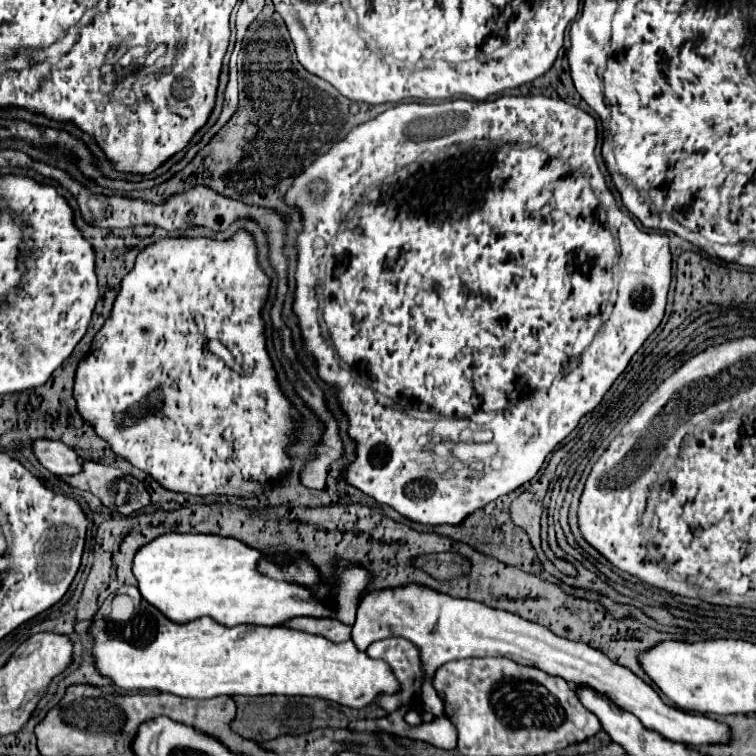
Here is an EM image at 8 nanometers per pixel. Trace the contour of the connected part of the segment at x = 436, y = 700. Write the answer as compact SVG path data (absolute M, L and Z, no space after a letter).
M426 681L422 687L422 707L434 717L444 717L444 701L438 697L430 681Z

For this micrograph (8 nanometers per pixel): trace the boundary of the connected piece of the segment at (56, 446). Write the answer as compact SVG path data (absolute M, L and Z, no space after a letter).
M50 439L32 441L32 451L42 463L42 467L46 467L54 475L74 475L80 471L78 455L60 441Z

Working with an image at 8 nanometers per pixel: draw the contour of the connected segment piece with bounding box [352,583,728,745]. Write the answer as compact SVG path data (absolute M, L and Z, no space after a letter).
M410 583L404 587L378 589L360 599L356 623L352 627L352 641L356 649L366 651L372 641L388 637L404 637L418 645L426 679L434 675L436 667L454 659L506 657L522 665L538 667L550 675L560 675L570 685L590 685L620 709L636 715L644 727L658 731L662 737L672 741L690 745L728 741L728 727L724 723L708 719L706 715L686 713L678 707L666 705L648 683L636 677L630 669L612 663L602 651L552 635L552 631L546 627L524 621L508 611L492 609L478 601L450 597L426 585Z

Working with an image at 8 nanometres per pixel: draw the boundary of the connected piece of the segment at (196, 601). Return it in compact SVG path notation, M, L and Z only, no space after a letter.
M170 531L136 551L132 573L138 581L140 595L174 623L188 623L202 615L208 615L228 627L240 623L272 627L296 615L336 617L346 625L354 623L358 597L370 581L370 575L362 567L338 561L340 587L332 579L328 579L328 583L332 583L336 609L328 609L326 605L320 605L308 589L260 575L256 571L256 561L260 557L260 551L250 549L248 545L232 537Z

